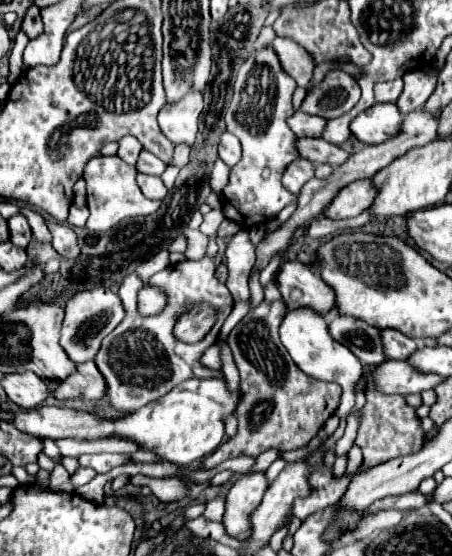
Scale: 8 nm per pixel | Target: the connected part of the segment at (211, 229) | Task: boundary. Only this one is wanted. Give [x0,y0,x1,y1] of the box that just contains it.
[200,209,225,256]

